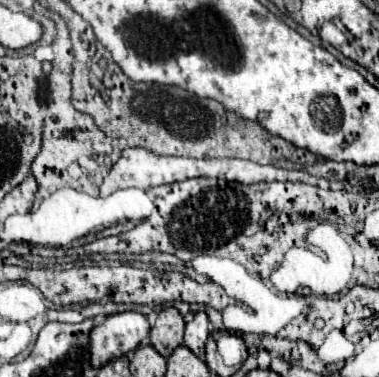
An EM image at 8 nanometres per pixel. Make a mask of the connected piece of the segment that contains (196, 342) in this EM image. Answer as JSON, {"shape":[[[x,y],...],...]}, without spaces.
{"shape":[[[198,311],[194,315],[194,319],[190,323],[186,323],[186,335],[184,335],[184,345],[194,353],[198,355],[200,359],[204,359],[204,345],[206,345],[206,339],[210,335],[212,327],[210,327],[210,321],[208,321],[208,315],[204,311]]]}

